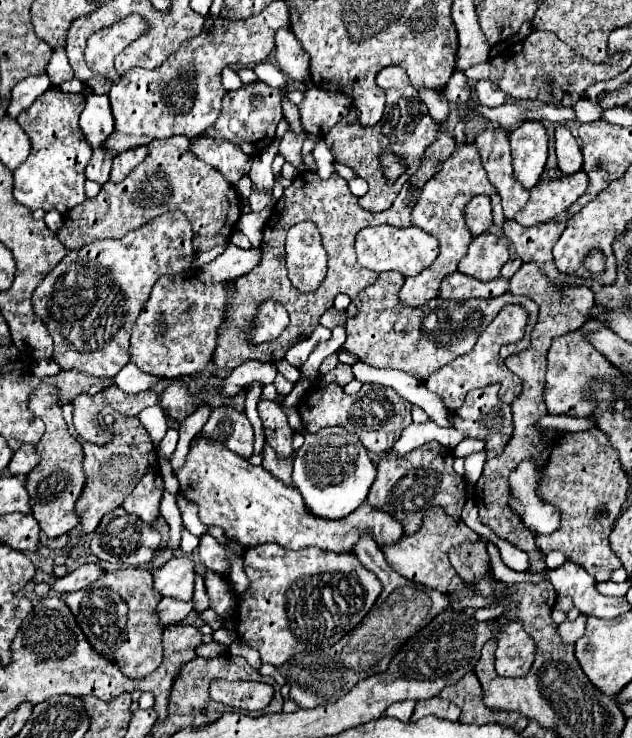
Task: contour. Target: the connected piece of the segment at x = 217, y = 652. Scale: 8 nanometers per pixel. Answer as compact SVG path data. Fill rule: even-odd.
M210 642L210 644L202 644L200 648L196 648L196 654L202 656L202 658L216 658L216 656L222 656L226 654L228 648L216 644L216 642Z

